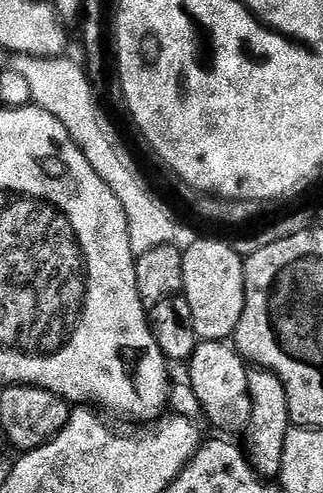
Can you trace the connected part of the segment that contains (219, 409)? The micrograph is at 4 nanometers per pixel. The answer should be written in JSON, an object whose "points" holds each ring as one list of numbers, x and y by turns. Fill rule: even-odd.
{"points":[[200,341,191,360,186,362,185,369,188,379,191,380,188,381,189,388,193,395,197,395,198,412,203,412,208,423,223,432,220,434,242,434,251,421,251,397,247,393,249,365,240,357,234,344,227,341]]}

